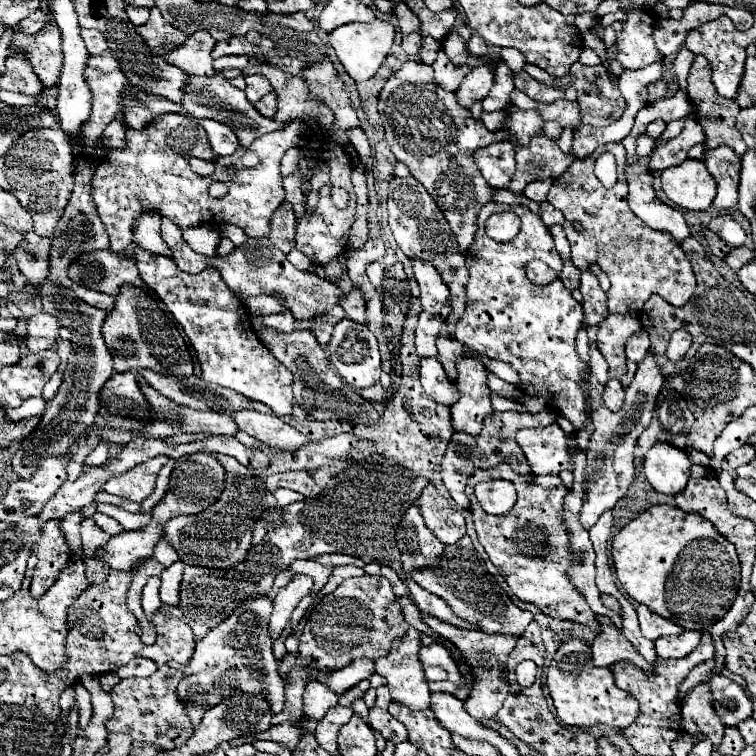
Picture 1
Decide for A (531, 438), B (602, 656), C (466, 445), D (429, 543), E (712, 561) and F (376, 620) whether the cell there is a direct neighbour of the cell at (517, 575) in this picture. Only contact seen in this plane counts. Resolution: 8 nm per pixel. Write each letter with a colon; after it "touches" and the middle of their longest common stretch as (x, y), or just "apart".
A: touches (543, 474)
B: touches (597, 623)
C: touches (490, 468)
D: apart
E: apart
F: apart

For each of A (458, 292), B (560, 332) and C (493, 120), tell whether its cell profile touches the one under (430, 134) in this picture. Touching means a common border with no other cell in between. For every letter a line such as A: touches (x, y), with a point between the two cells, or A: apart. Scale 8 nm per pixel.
A: touches (436, 204)
B: touches (476, 226)
C: touches (488, 129)

